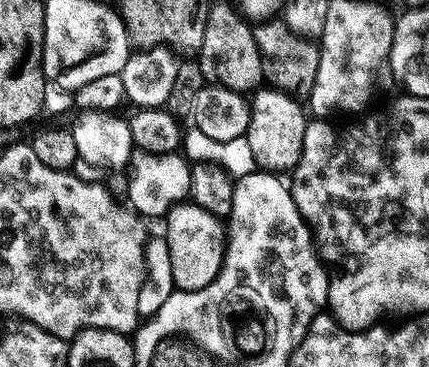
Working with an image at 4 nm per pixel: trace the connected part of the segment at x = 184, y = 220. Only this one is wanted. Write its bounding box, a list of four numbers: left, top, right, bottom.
[164,203,226,293]

